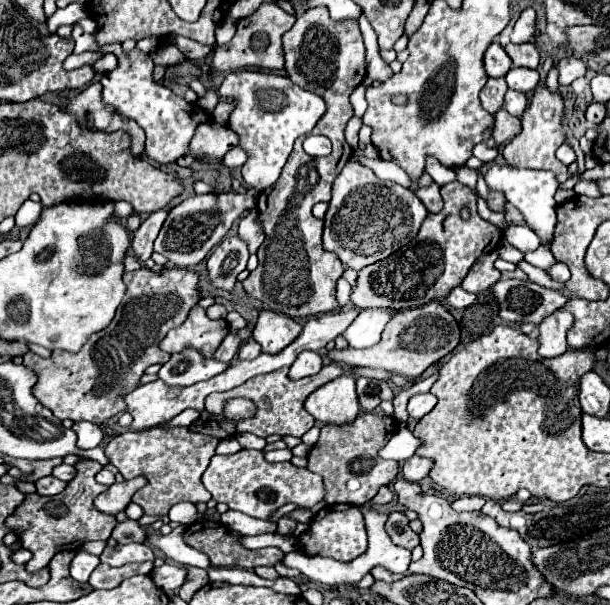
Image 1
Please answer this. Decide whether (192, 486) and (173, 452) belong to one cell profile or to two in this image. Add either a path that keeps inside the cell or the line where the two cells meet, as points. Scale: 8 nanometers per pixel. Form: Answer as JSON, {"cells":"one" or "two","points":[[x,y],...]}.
{"cells":"one","points":[[181,470]]}

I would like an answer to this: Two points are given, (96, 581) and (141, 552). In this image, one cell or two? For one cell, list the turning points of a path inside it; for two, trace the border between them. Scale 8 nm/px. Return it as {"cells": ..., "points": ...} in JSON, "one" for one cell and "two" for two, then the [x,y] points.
{"cells":"two","points":[[100,563],[108,564],[112,567],[117,567],[123,566],[123,564],[128,563],[139,563],[146,561],[154,562]]}

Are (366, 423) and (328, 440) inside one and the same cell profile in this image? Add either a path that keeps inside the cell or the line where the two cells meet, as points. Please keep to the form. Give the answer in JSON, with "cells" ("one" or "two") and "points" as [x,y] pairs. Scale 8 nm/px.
{"cells":"one","points":[[348,438]]}

